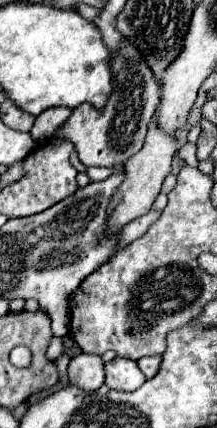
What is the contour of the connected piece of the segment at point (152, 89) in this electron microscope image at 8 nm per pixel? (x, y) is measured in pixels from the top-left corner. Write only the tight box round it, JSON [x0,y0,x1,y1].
[53,44,161,166]

